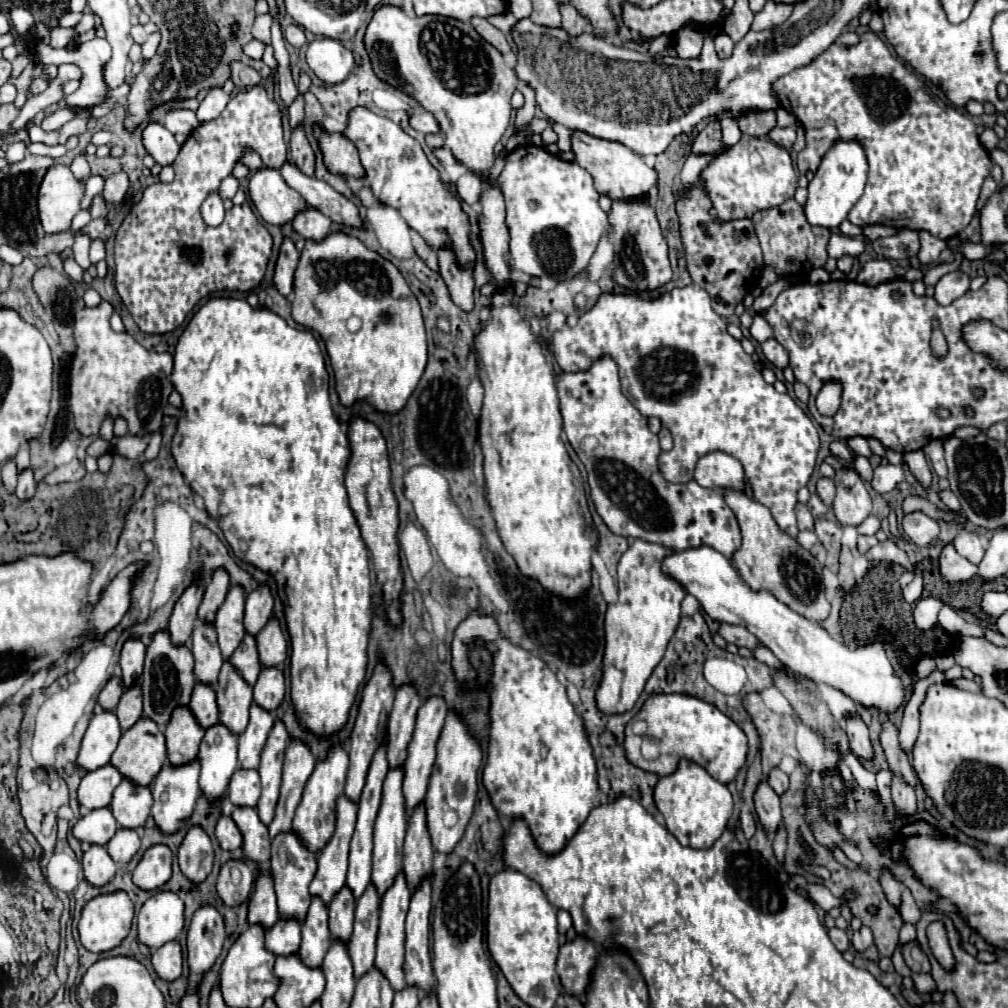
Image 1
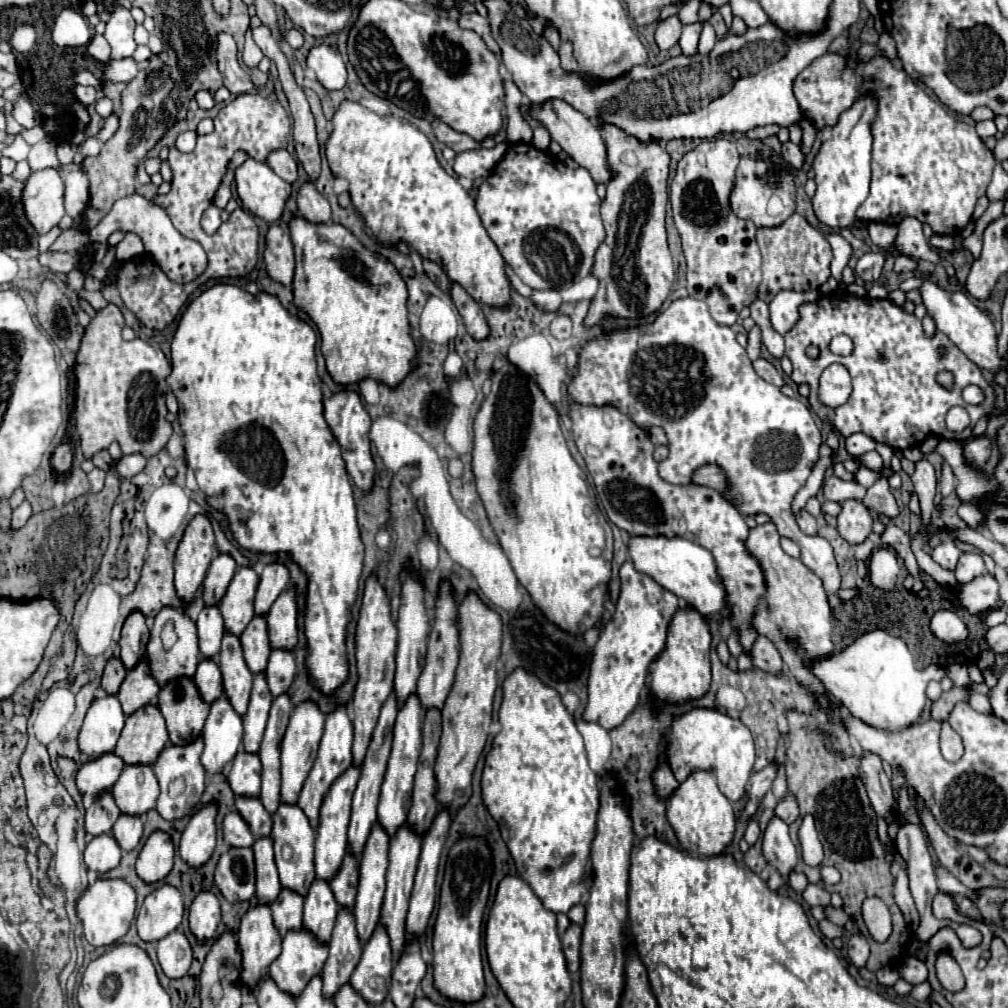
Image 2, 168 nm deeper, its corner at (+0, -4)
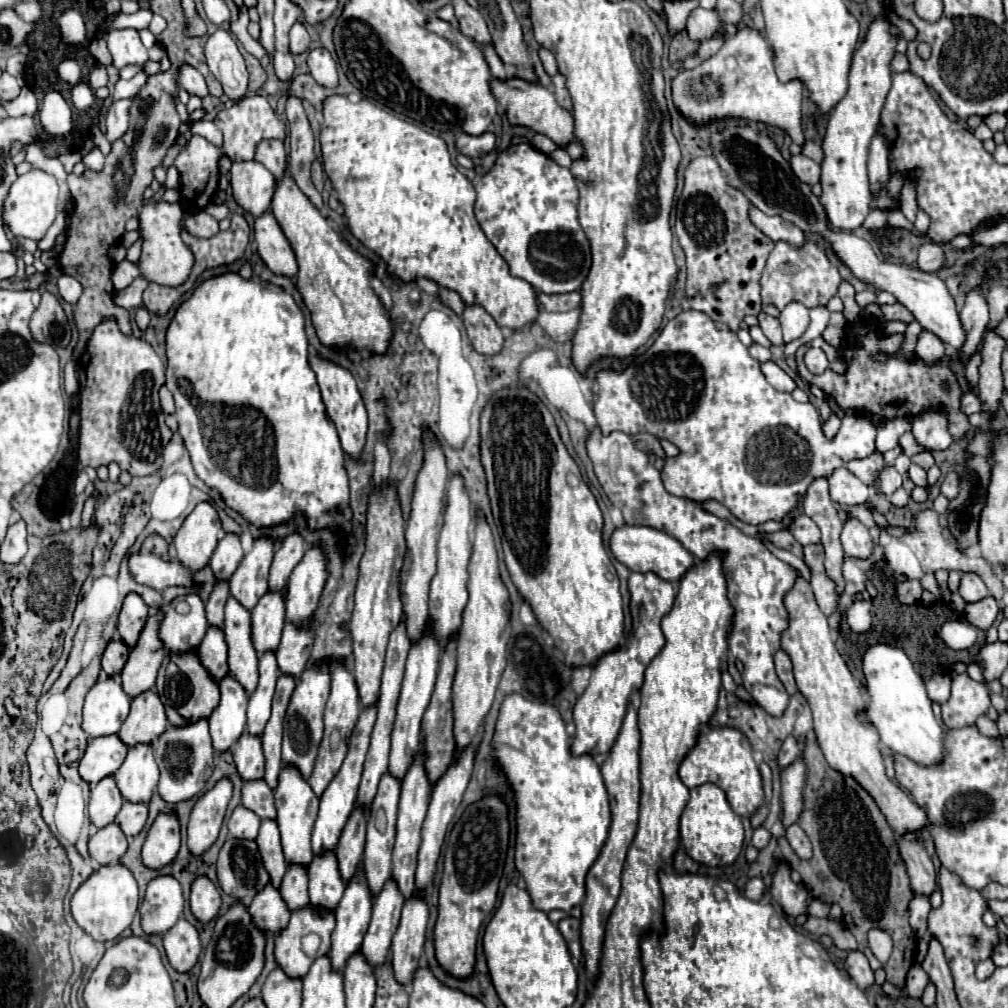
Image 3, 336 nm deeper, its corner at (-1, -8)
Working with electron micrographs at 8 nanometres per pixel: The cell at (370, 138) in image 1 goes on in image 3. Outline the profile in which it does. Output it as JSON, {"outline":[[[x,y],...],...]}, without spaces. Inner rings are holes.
{"outline":[[[347,96],[327,98],[323,116],[323,168],[339,194],[339,202],[345,206],[349,230],[357,240],[387,262],[389,272],[399,276],[403,282],[431,278],[439,286],[455,290],[465,304],[483,306],[499,326],[507,326],[511,330],[519,330],[537,318],[535,290],[529,282],[509,274],[507,262],[477,224],[473,214],[475,188],[451,164],[447,144],[441,138],[377,108],[367,100],[355,104]]]}

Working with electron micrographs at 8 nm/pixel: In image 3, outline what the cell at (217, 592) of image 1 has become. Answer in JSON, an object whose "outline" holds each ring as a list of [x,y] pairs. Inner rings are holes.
{"outline":[[[225,534],[219,540],[219,544],[217,544],[217,548],[215,548],[213,556],[211,556],[211,562],[209,562],[215,580],[217,582],[229,580],[229,576],[237,570],[241,558],[243,558],[243,550],[241,550],[239,536]]]}

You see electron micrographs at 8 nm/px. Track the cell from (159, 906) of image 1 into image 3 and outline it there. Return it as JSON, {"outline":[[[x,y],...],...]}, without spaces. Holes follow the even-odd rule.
{"outline":[[[171,876],[149,882],[143,904],[139,906],[141,928],[145,934],[165,934],[183,914],[181,886]]]}

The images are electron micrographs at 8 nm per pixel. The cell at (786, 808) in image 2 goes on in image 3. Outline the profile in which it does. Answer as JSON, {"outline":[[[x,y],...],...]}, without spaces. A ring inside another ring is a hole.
{"outline":[[[791,824],[787,830],[785,830],[785,838],[789,840],[791,848],[797,852],[799,858],[803,860],[809,860],[811,858],[811,844],[809,844],[809,838],[805,836],[803,828],[799,824]]]}

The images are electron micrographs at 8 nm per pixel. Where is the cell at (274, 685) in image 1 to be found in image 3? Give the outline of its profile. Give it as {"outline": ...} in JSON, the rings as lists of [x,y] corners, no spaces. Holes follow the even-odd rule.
{"outline":[[[285,624],[281,644],[275,652],[277,666],[281,674],[299,678],[305,670],[305,662],[311,654],[311,630],[309,628],[295,628],[293,624]]]}

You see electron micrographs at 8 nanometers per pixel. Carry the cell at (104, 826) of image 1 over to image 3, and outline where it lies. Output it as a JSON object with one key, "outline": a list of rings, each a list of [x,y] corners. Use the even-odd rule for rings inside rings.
{"outline":[[[103,778],[97,782],[91,790],[91,800],[89,800],[89,818],[97,828],[103,828],[111,822],[115,822],[117,812],[121,810],[123,798],[121,792],[115,784],[115,778]]]}

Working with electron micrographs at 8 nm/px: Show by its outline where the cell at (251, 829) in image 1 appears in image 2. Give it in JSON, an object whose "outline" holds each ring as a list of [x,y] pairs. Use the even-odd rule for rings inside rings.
{"outline":[[[236,796],[236,810],[250,824],[252,834],[256,838],[270,836],[272,816],[270,816],[270,812],[262,806],[262,802],[256,796]]]}

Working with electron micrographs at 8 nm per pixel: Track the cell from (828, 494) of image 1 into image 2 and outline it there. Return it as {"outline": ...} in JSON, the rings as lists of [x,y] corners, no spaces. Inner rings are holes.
{"outline":[[[828,476],[824,480],[824,496],[826,500],[834,500],[834,502],[846,502],[846,500],[862,500],[866,494],[866,488],[860,486],[858,482],[846,482],[840,480],[838,476]]]}

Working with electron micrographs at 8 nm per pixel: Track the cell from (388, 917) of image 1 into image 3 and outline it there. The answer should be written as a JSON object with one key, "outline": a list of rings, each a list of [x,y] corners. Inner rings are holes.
{"outline":[[[417,756],[413,766],[407,770],[403,784],[401,784],[401,800],[399,800],[399,814],[397,814],[397,840],[393,848],[393,882],[397,884],[401,896],[405,900],[411,898],[415,888],[415,868],[417,868],[417,852],[421,844],[421,824],[425,820],[425,812],[429,806],[429,780],[425,776],[423,760]]]}

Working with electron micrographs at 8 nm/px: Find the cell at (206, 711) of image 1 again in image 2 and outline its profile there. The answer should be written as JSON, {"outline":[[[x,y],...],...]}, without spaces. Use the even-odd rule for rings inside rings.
{"outline":[[[202,658],[200,660],[198,670],[194,674],[194,682],[196,682],[200,694],[204,696],[204,700],[210,702],[210,704],[212,704],[212,700],[216,700],[224,694],[220,666],[214,658]]]}

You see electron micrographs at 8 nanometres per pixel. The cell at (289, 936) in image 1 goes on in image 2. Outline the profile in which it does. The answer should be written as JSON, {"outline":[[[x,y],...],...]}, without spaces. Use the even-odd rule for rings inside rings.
{"outline":[[[282,888],[278,898],[272,902],[272,914],[276,920],[276,928],[280,932],[288,932],[292,928],[302,926],[302,910],[304,910],[304,898],[288,888]]]}

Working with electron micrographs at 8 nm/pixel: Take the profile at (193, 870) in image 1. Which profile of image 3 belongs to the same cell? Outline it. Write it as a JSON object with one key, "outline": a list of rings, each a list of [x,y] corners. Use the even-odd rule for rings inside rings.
{"outline":[[[223,778],[195,802],[187,824],[187,846],[191,854],[201,856],[215,844],[231,800],[231,790],[233,784]]]}

